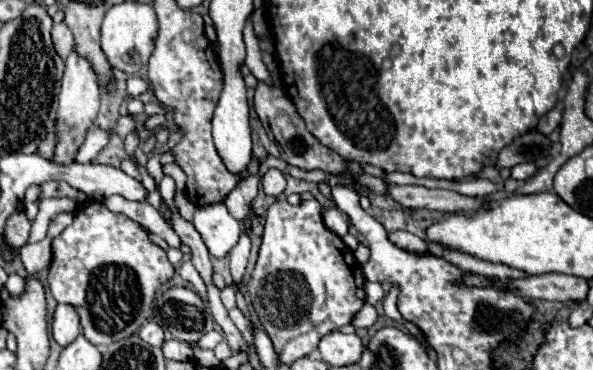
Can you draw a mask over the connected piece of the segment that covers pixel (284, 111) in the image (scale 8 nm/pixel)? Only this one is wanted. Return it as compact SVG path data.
M259 82L259 86L255 88L255 98L253 98L253 106L255 112L265 128L265 132L269 134L269 138L277 144L281 158L297 168L303 170L315 170L321 168L329 174L339 174L345 170L345 160L339 158L335 152L331 152L329 148L325 148L323 144L319 144L319 140L315 140L315 136L311 136L303 124L303 118L297 114L293 100L287 96L285 90L277 88L277 86L263 84Z

